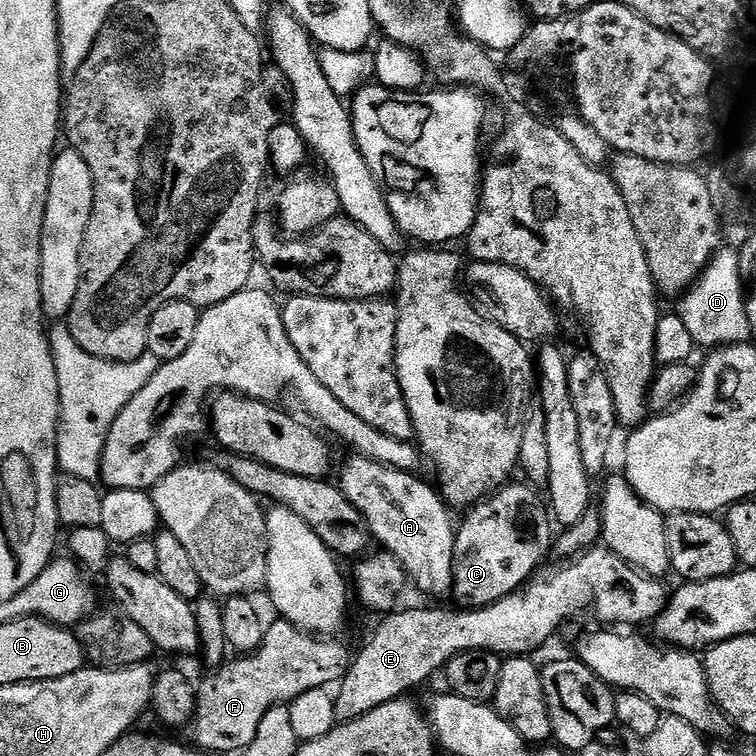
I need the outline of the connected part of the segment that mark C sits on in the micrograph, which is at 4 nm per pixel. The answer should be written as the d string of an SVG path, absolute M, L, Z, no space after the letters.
M509 482L502 488L497 488L491 496L479 504L467 509L464 521L459 521L456 528L456 545L454 546L454 578L452 579L451 595L461 600L461 605L475 610L485 608L511 592L519 592L538 569L554 548L554 521L550 509L539 487L531 483L516 484Z

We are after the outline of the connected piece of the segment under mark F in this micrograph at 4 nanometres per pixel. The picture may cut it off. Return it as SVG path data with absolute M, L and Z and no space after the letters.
M279 619L276 624L265 627L264 637L262 638L262 646L258 646L256 652L249 652L241 655L239 658L232 658L215 669L204 681L199 681L198 691L196 694L196 717L192 719L190 725L190 733L194 739L195 747L203 748L205 753L212 754L212 752L236 752L236 754L243 753L246 746L250 746L250 742L254 742L254 734L258 734L258 725L262 723L262 718L266 718L266 710L271 708L279 708L287 705L294 698L298 698L298 694L306 694L306 690L314 690L315 688L328 688L335 685L337 682L344 679L344 675L348 673L348 665L352 663L353 653L348 653L348 648L344 644L339 644L336 638L321 638L319 635L311 632L303 632L298 626L294 626L286 619Z

